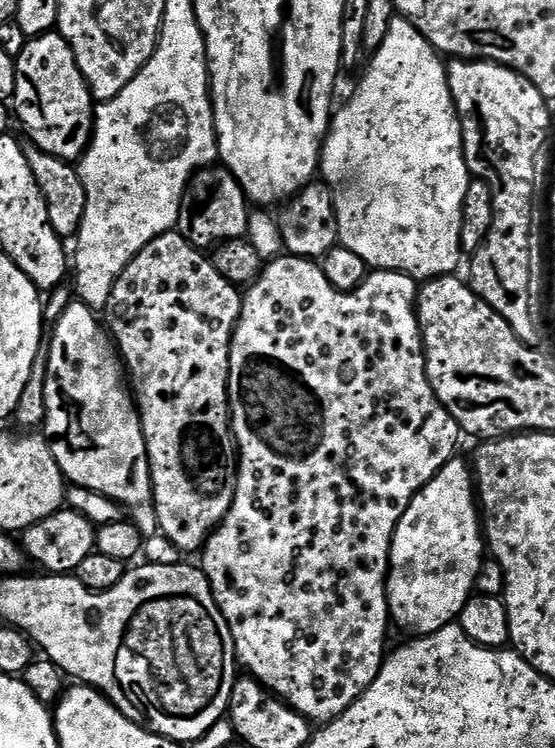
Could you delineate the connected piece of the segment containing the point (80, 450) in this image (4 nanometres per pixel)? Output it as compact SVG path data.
M73 302L55 323L53 334L51 331L52 354L46 358L48 381L43 427L48 428L52 453L65 477L75 487L89 488L130 510L131 519L140 527L140 531L145 537L152 538L158 532L156 501L152 499L152 466L140 421L140 409L136 407L133 393L126 383L126 369L121 357L105 325L103 328L96 316L99 315L87 304Z

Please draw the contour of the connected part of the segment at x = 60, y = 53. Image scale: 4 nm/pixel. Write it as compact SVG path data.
M55 31L33 36L15 62L14 116L24 123L27 139L59 160L79 161L92 141L94 97L67 38Z

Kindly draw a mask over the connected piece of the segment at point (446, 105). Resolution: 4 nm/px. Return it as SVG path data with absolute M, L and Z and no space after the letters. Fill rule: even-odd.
M396 14L389 23L386 38L375 52L371 53L368 69L356 88L356 93L348 100L345 108L335 109L332 122L328 126L328 137L324 140L324 150L320 153L319 175L323 183L327 184L336 195L336 217L340 230L339 243L346 250L354 250L362 262L366 262L369 269L381 272L405 272L413 276L417 282L439 280L441 276L450 276L457 271L462 257L462 241L464 238L464 207L466 206L466 190L473 177L468 170L468 163L464 157L464 135L460 125L460 116L456 112L456 103L450 94L448 69L441 53L423 34L420 33L409 20Z

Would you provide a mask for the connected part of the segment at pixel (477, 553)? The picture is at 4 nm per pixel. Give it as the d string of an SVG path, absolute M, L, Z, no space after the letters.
M454 458L450 462L446 462L442 466L442 470L433 480L425 486L422 491L417 494L410 502L410 506L406 510L406 514L398 522L396 533L392 539L392 566L388 573L388 610L393 621L396 620L404 628L409 628L412 634L417 637L429 636L435 632L440 632L448 624L453 623L459 617L460 611L468 605L468 601L474 595L472 587L476 584L476 579L480 576L480 559L486 556L486 536L482 531L482 512L478 507L478 493L474 487L474 473L470 467L469 461Z

